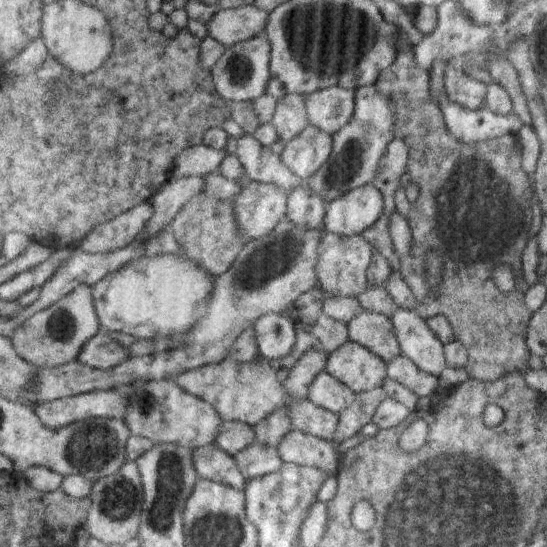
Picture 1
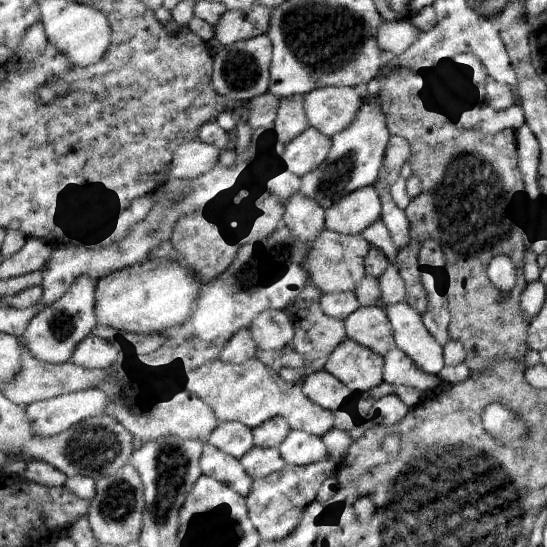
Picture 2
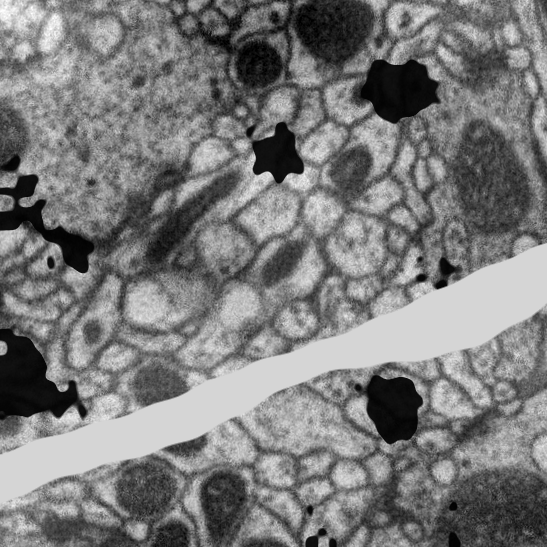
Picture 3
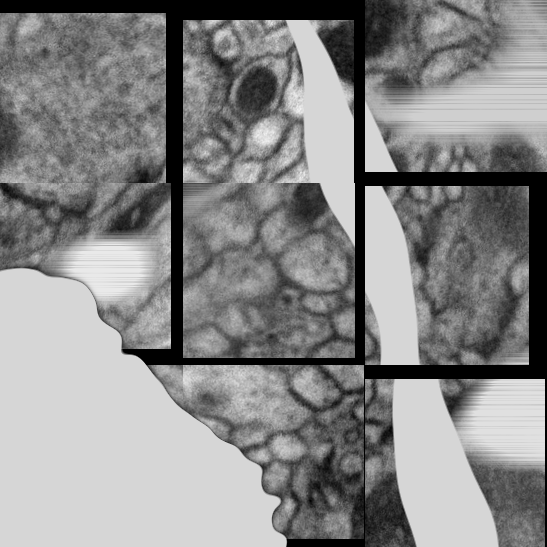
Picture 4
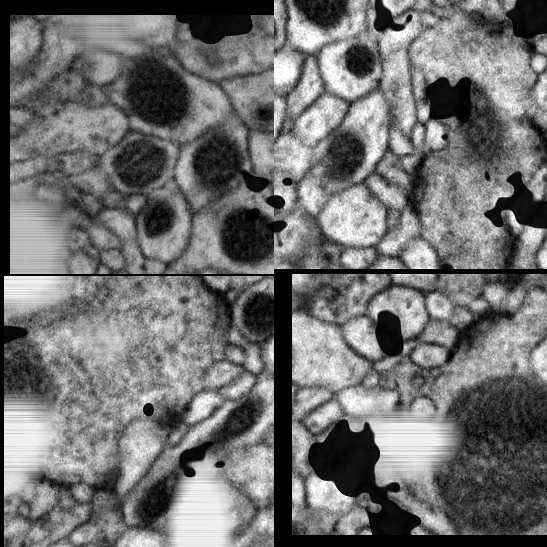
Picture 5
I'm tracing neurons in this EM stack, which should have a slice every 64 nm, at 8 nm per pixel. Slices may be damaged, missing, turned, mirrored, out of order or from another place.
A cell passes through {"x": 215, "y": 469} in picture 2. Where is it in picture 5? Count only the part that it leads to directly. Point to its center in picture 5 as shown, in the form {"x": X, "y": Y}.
{"x": 301, "y": 444}

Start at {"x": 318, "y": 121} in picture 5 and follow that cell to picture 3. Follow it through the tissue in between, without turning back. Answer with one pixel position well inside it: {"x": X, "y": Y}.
{"x": 322, "y": 146}

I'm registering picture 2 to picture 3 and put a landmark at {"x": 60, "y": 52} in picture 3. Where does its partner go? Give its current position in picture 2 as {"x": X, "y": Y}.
{"x": 43, "y": 48}

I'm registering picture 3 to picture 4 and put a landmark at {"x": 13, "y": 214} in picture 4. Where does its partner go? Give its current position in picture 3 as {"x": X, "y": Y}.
{"x": 37, "y": 248}

